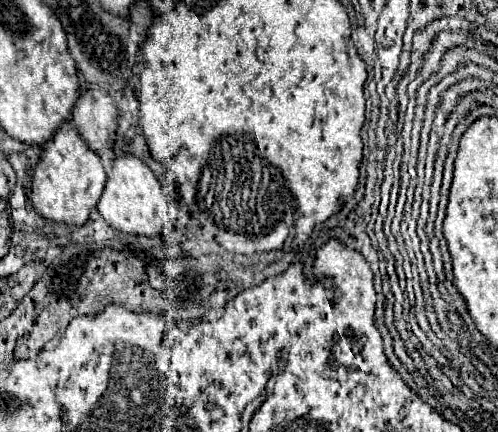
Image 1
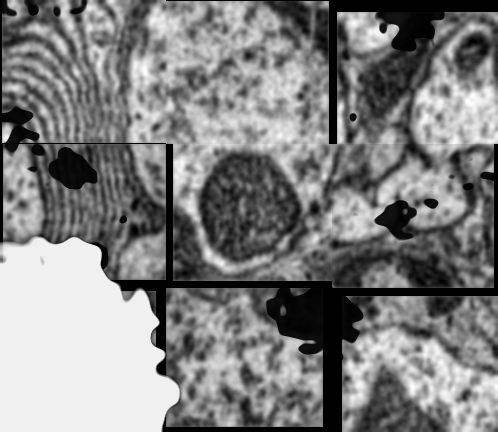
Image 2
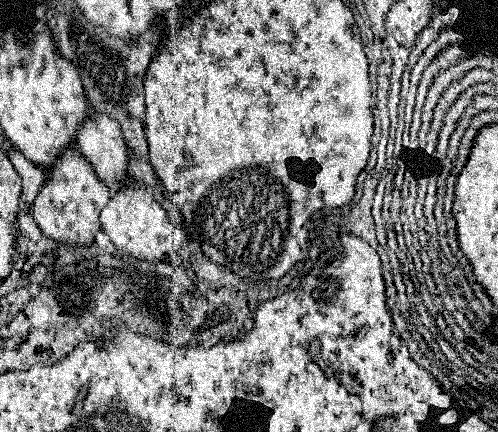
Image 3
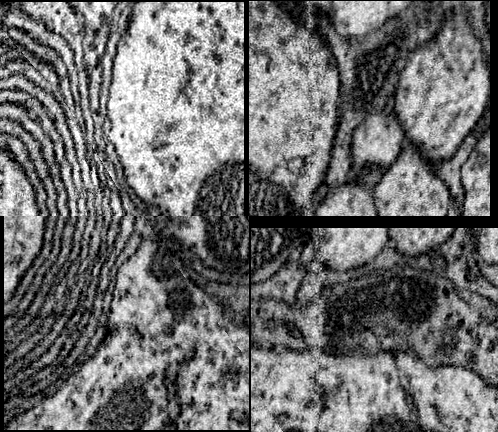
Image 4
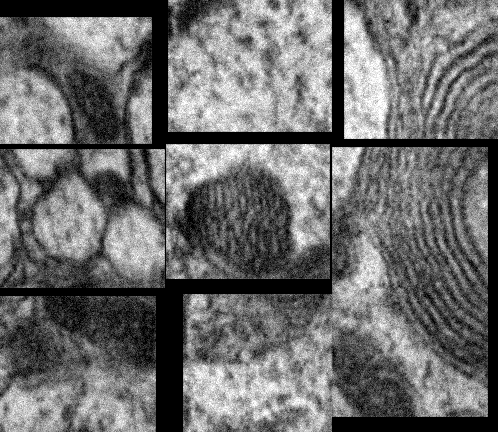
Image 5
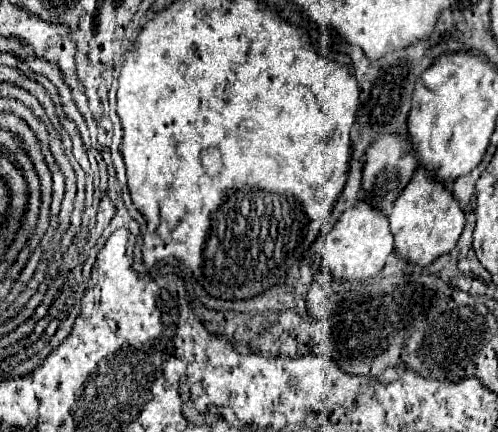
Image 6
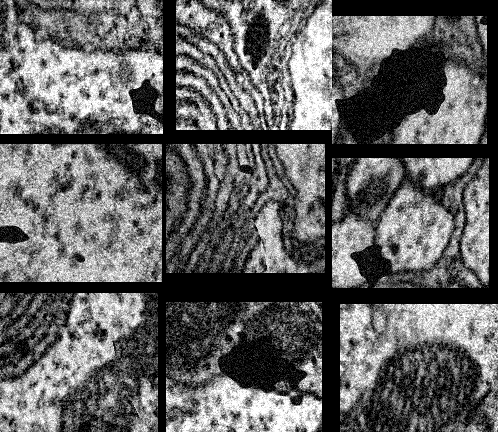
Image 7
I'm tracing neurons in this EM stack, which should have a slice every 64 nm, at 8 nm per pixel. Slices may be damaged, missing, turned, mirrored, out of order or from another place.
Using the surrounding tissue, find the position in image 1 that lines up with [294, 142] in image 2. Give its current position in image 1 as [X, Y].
[185, 121]

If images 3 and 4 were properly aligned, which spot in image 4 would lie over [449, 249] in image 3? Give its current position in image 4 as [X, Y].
[58, 257]

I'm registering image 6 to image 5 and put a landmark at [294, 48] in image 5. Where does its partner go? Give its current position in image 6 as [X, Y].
[204, 60]

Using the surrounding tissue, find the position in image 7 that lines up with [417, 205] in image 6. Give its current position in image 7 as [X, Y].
[405, 210]

